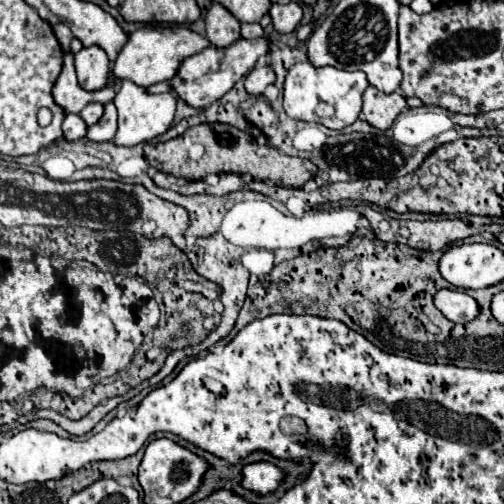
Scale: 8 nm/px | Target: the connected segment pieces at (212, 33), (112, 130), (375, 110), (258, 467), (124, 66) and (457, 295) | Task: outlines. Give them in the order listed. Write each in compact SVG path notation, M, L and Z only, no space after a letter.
M212 3L204 23L206 23L206 37L214 47L228 47L240 37L238 19L220 3Z
M108 103L104 107L102 119L96 125L88 127L88 139L90 141L98 141L98 143L112 141L114 135L116 135L116 127L118 127L118 113L116 113L114 103Z
M368 87L364 91L364 119L376 129L388 129L398 113L406 107L406 99L400 93L382 93L376 87Z
M258 461L258 463L248 463L242 467L242 481L240 485L258 497L264 497L268 493L274 493L282 481L284 481L284 471L276 467L270 461Z
M146 25L134 33L130 33L128 43L122 47L122 51L118 53L118 59L114 63L112 73L116 75L116 79L132 79L136 85L140 87L150 87L154 83L160 81L170 81L172 75L176 75L176 71L180 69L180 63L190 57L200 53L202 49L210 47L208 39L188 27L182 25Z
M440 289L434 295L434 303L438 311L454 323L466 323L478 315L478 303L464 291Z

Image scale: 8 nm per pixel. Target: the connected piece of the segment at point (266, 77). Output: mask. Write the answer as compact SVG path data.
M268 65L256 67L246 75L246 91L250 95L262 95L266 85L270 85L274 81L276 81L276 75L274 75L272 67L268 67Z

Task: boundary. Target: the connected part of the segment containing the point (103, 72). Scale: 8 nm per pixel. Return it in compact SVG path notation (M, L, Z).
M96 45L82 47L74 55L74 63L76 63L78 81L84 89L94 91L94 89L102 89L106 85L106 79L110 73L110 61L100 47L96 47Z

